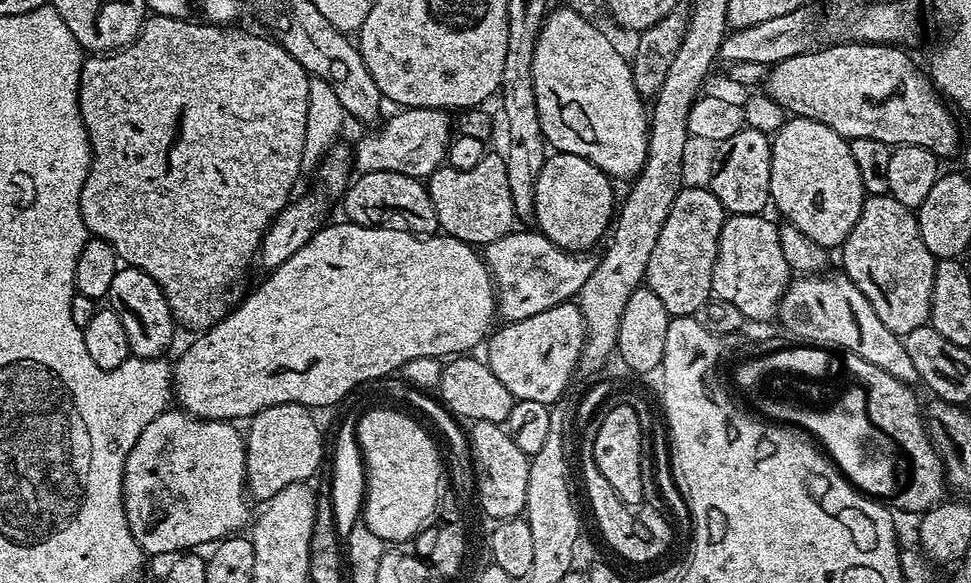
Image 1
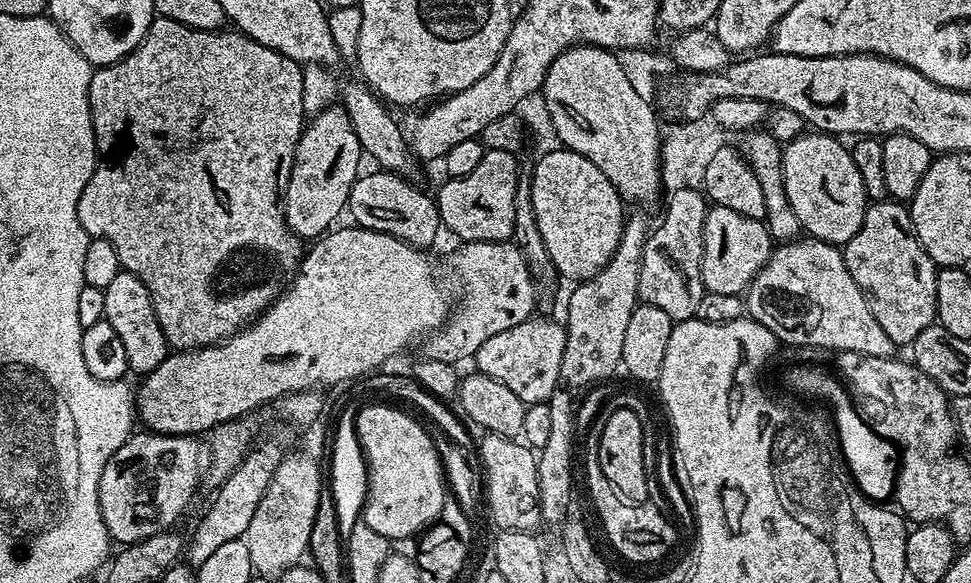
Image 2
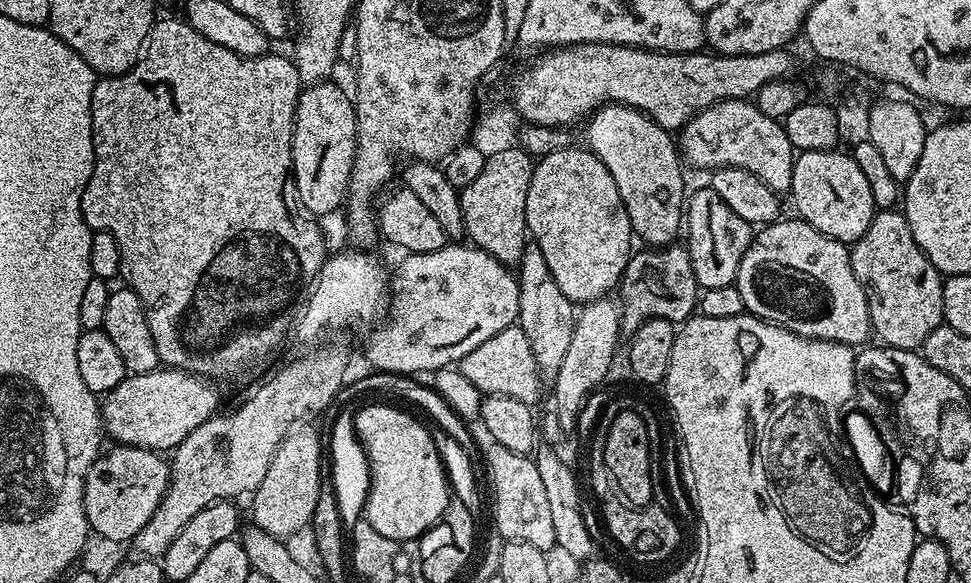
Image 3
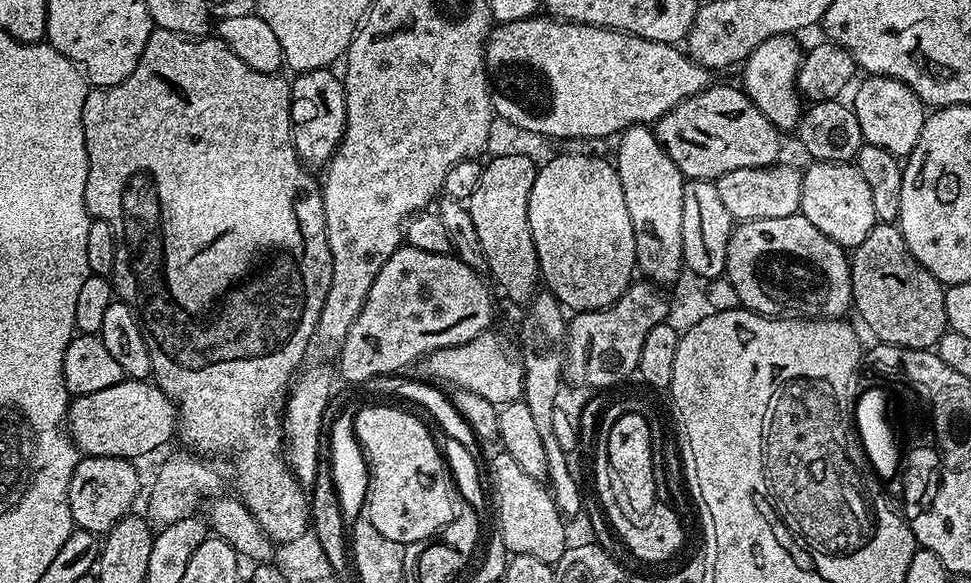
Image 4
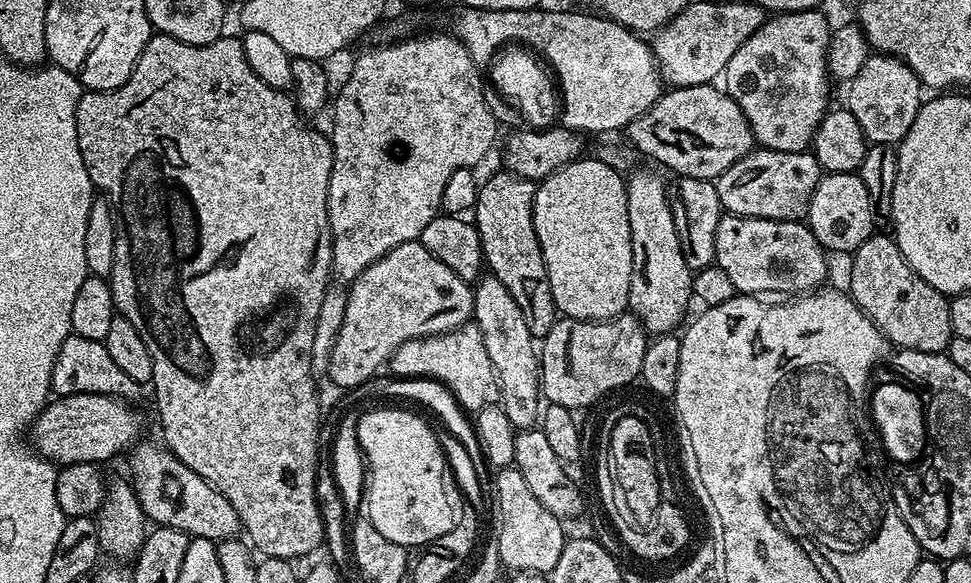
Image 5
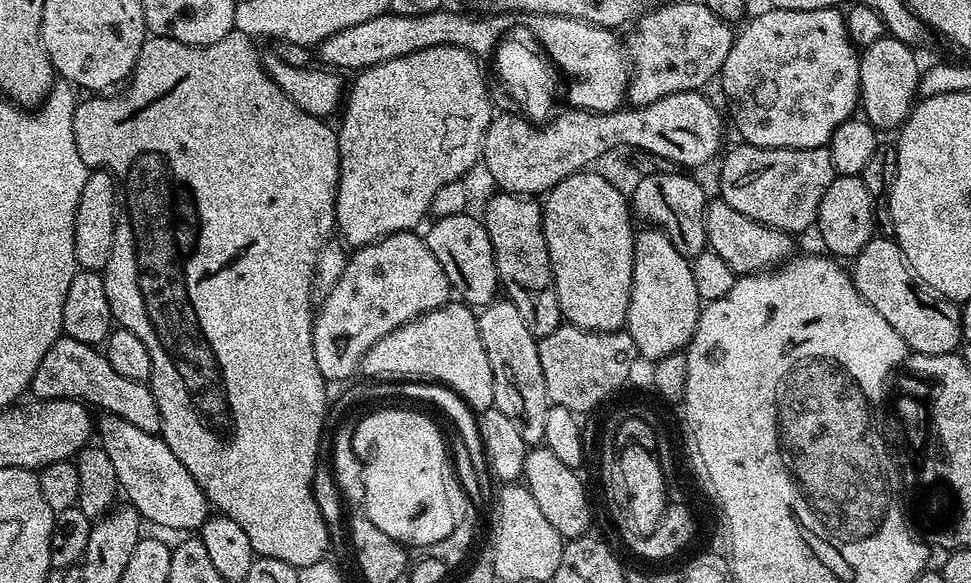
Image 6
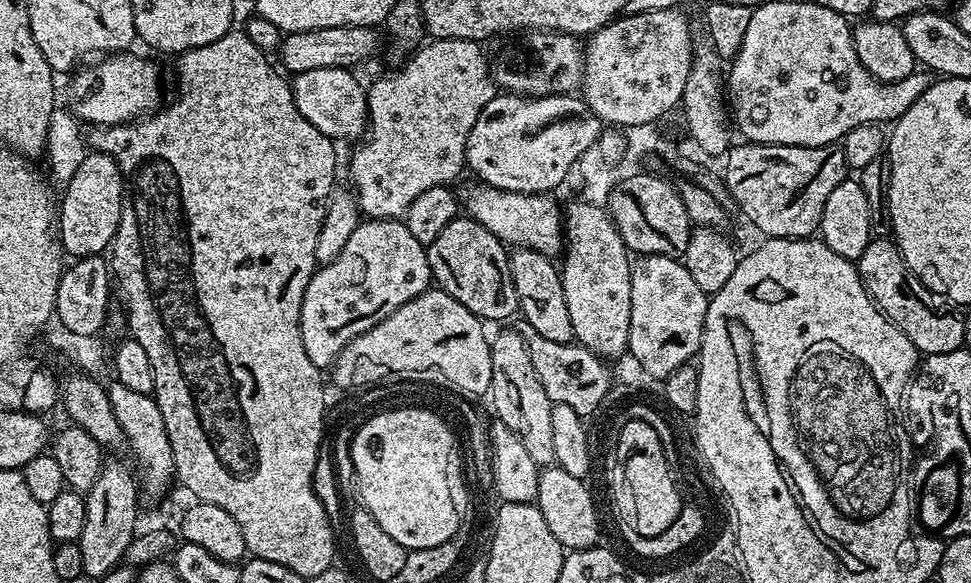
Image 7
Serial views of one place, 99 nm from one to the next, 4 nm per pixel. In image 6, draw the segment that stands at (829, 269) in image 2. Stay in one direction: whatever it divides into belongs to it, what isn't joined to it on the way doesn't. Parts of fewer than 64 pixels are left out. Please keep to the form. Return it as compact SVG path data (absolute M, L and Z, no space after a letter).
M719 198L709 199L708 205L704 207L704 225L706 226L707 247L737 277L751 276L757 272L771 269L781 262L792 259L793 237L787 232L766 226L757 220L746 218L746 214L738 214L734 206L730 206L725 200Z

